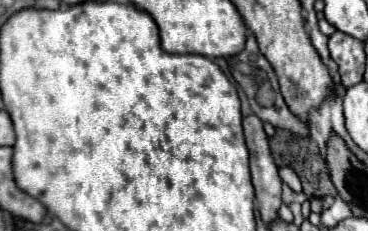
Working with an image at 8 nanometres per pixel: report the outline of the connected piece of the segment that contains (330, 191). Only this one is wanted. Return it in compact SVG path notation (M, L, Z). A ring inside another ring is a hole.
M277 129L275 137L269 141L275 163L279 167L291 167L299 175L303 183L303 193L307 197L337 197L325 161L319 155L319 149L311 137L301 139L289 131Z

